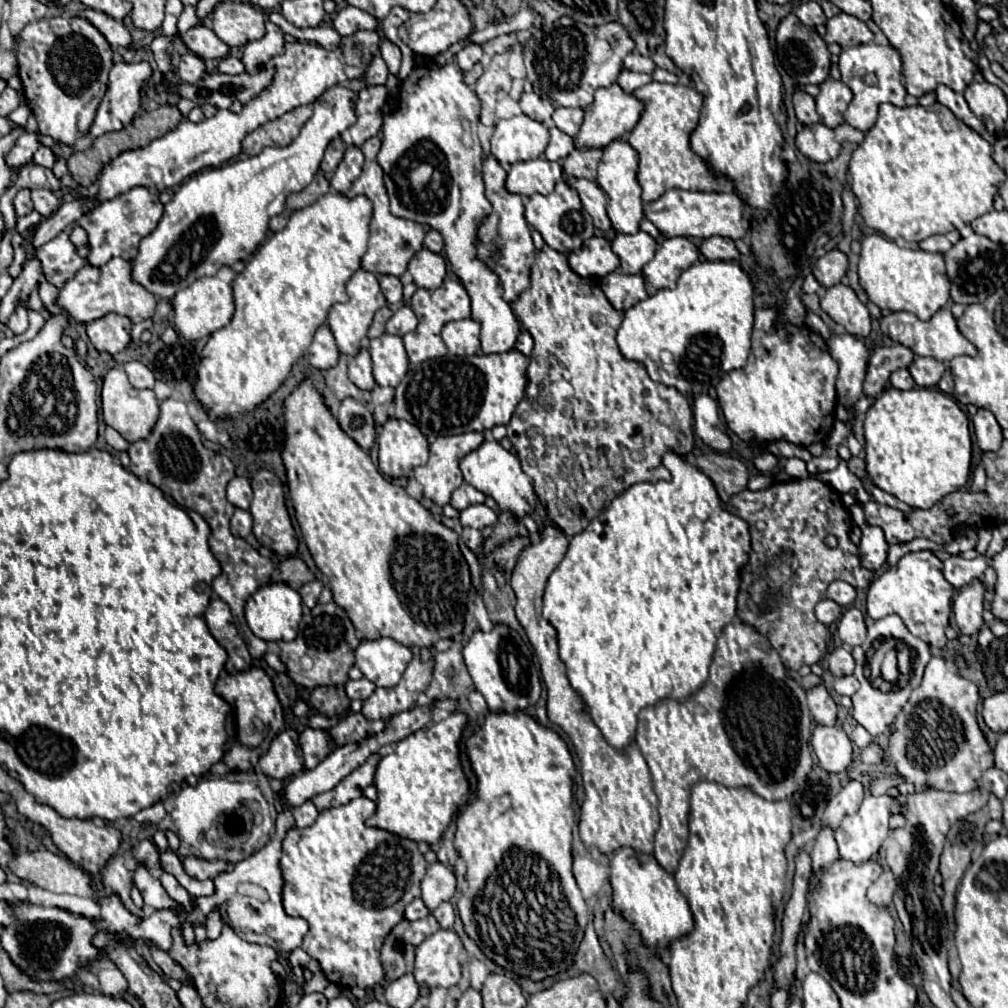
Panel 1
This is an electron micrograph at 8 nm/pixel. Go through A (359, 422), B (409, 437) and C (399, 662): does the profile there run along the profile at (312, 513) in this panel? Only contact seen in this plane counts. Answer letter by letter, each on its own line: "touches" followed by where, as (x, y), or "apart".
A: touches (348, 435)
B: touches (385, 476)
C: touches (388, 637)

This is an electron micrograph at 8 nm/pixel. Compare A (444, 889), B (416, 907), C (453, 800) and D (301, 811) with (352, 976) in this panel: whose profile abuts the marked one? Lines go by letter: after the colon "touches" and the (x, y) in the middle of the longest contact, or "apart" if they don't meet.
A: touches (422, 880)
B: touches (407, 905)
C: touches (387, 829)
D: touches (309, 825)

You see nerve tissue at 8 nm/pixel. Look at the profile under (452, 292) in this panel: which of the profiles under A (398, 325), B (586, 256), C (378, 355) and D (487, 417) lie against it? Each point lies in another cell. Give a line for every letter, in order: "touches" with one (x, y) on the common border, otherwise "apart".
A: touches (416, 319)
B: apart
C: touches (405, 350)
D: touches (428, 359)

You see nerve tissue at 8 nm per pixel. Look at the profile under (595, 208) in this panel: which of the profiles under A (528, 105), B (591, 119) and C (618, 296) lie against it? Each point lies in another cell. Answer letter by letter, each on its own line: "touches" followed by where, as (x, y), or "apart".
A: apart
B: apart
C: apart

